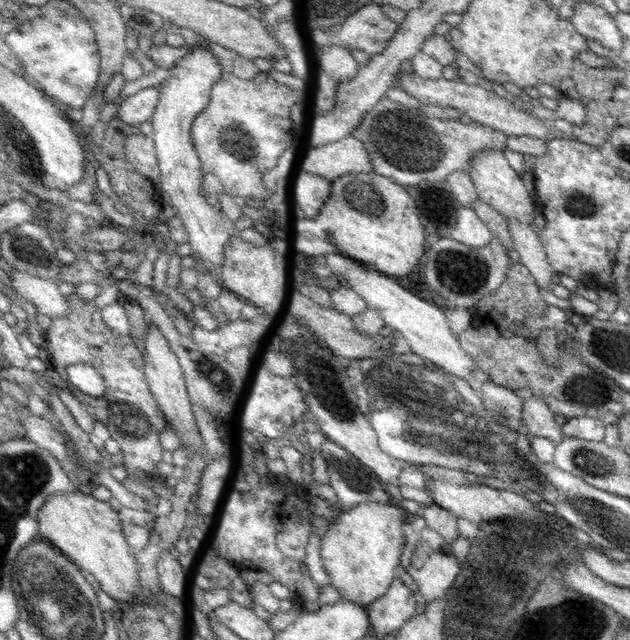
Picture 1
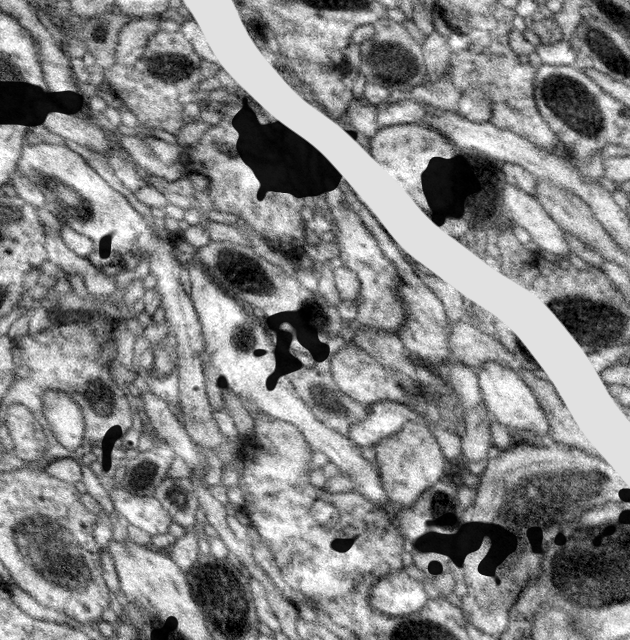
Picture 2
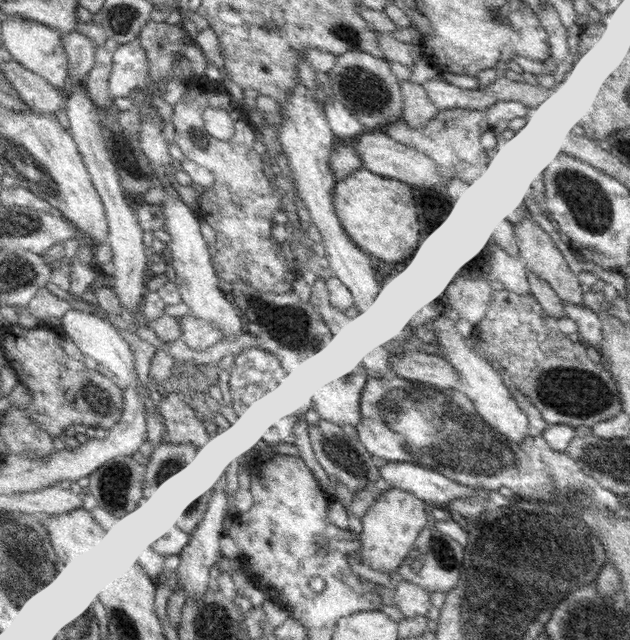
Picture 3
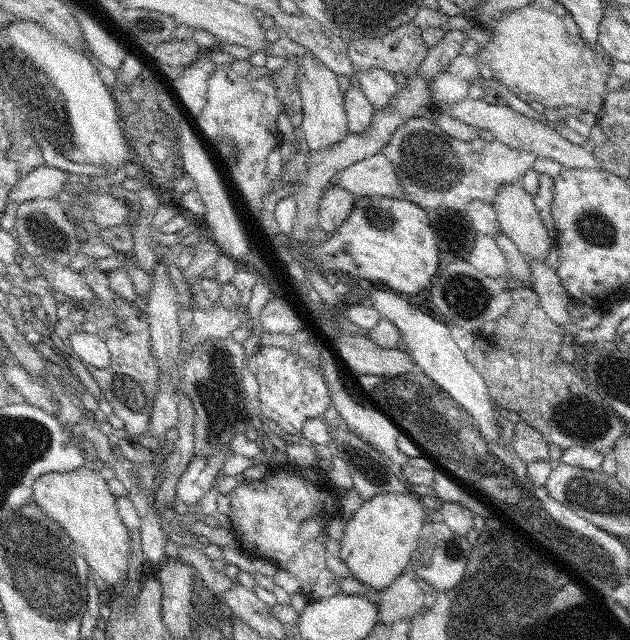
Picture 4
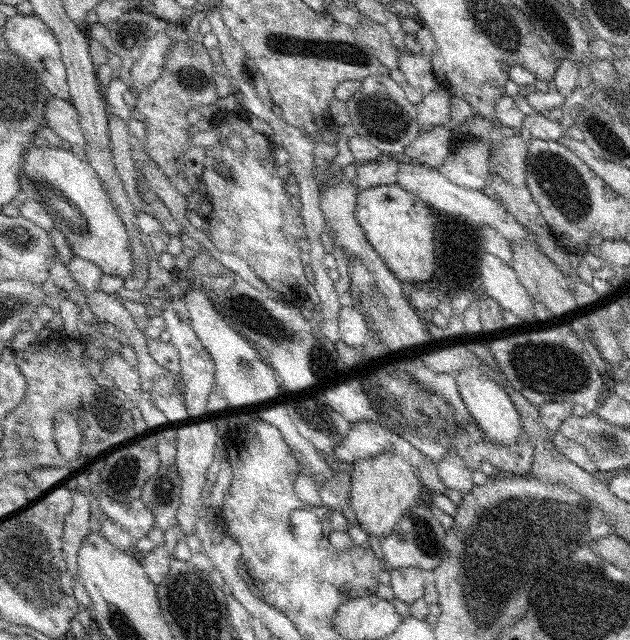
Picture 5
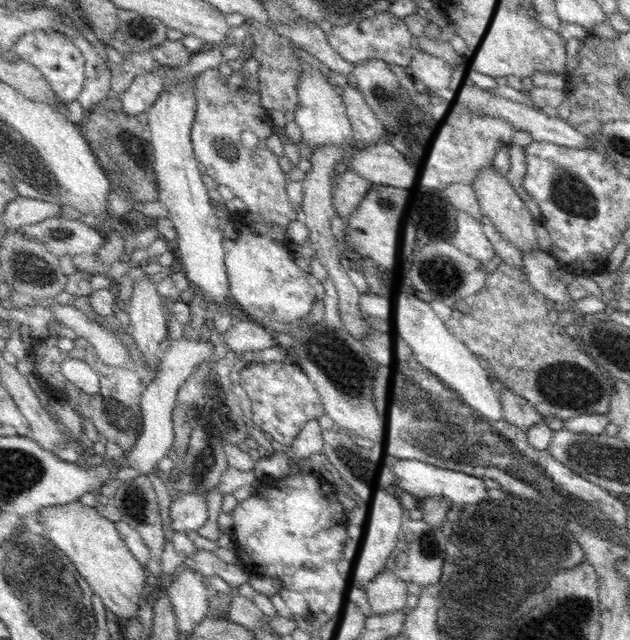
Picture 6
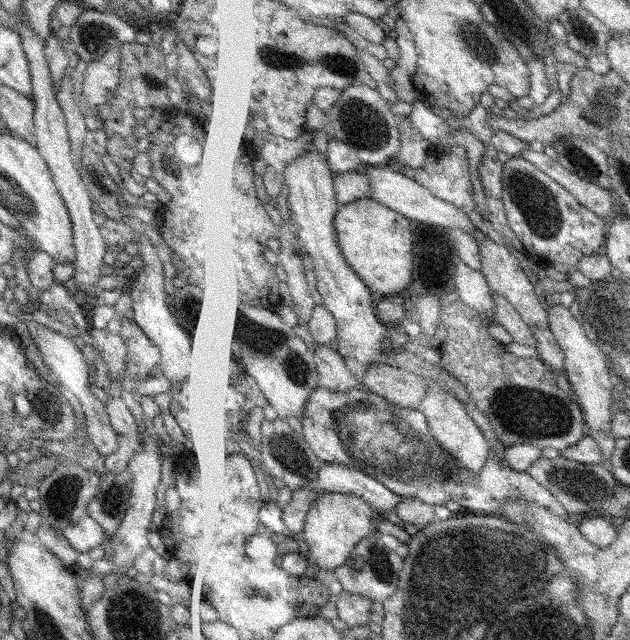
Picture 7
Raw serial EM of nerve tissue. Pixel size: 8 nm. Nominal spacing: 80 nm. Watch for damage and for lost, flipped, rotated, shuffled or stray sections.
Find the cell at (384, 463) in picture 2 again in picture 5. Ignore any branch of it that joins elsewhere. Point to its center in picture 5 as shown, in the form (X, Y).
(381, 490)

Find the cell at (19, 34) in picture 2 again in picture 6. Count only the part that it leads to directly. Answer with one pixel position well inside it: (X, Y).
(56, 56)

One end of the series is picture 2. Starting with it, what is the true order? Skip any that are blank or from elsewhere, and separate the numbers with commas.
2, 5, 7, 3, 6, 4, 1

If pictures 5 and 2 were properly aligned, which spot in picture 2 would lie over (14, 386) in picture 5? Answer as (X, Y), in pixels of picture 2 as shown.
(9, 379)

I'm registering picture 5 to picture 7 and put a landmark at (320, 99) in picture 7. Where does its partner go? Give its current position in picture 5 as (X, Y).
(337, 89)

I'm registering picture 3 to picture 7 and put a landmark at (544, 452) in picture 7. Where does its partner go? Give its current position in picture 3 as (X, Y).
(581, 430)

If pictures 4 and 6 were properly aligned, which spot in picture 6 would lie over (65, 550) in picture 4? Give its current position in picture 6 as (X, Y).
(70, 578)

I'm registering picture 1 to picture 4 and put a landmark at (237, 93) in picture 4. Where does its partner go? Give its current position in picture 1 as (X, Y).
(239, 94)

